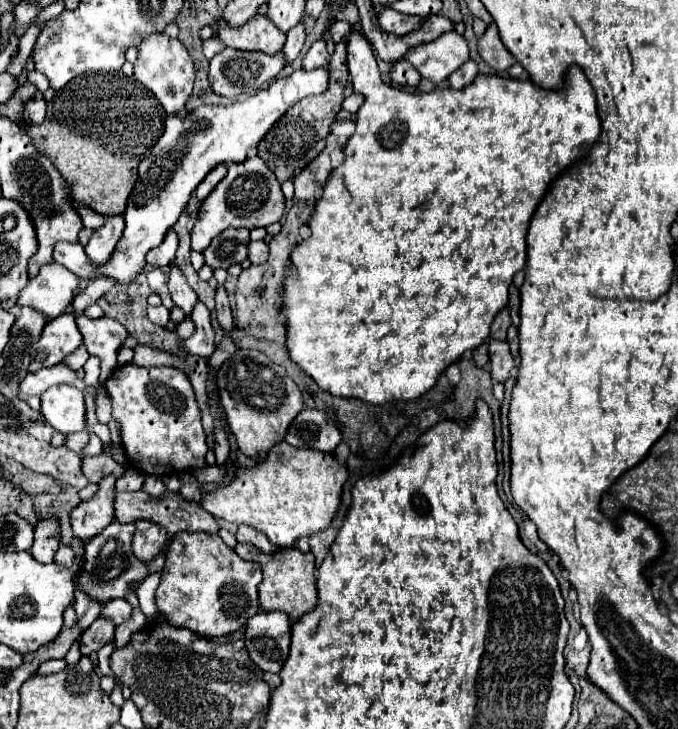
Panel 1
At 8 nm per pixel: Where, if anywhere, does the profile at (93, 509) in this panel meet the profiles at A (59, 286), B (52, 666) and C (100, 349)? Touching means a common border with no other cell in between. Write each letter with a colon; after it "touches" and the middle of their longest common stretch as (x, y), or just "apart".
A: apart
B: apart
C: apart

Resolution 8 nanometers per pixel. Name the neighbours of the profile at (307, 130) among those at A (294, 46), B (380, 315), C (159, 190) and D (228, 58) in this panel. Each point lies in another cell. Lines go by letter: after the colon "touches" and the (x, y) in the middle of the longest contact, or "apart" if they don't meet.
A: apart
B: touches (346, 58)
C: touches (293, 105)
D: apart

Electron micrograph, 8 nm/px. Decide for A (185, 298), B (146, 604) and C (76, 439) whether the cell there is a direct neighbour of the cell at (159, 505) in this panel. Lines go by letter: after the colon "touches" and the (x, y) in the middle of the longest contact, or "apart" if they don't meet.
A: apart
B: apart
C: apart

